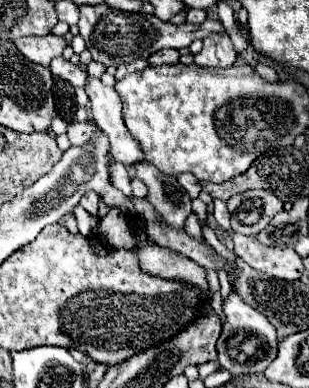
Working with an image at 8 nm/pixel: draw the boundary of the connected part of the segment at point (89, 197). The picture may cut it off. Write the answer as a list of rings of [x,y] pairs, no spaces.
[[[89,191],[89,193],[85,193],[83,197],[81,197],[81,207],[85,209],[85,211],[89,211],[93,217],[97,217],[99,219],[99,215],[97,215],[97,203],[99,203],[99,197],[93,193],[93,191]]]

